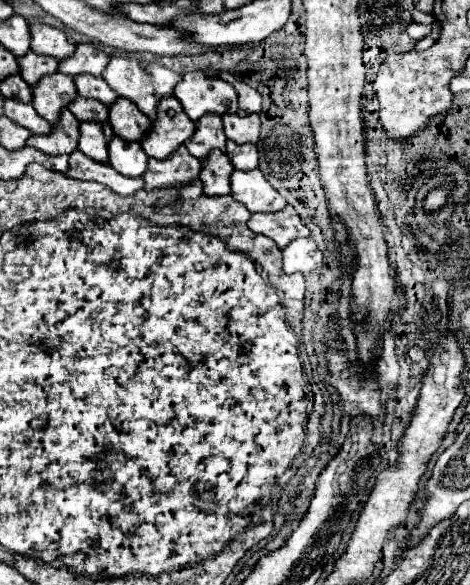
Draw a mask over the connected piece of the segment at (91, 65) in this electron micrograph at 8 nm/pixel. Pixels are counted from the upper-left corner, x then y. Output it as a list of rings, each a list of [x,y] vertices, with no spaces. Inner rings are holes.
[[[80,42],[76,44],[76,54],[72,54],[72,58],[60,60],[58,72],[68,76],[78,76],[78,74],[100,76],[108,64],[108,58],[110,56],[98,50],[92,42]]]

